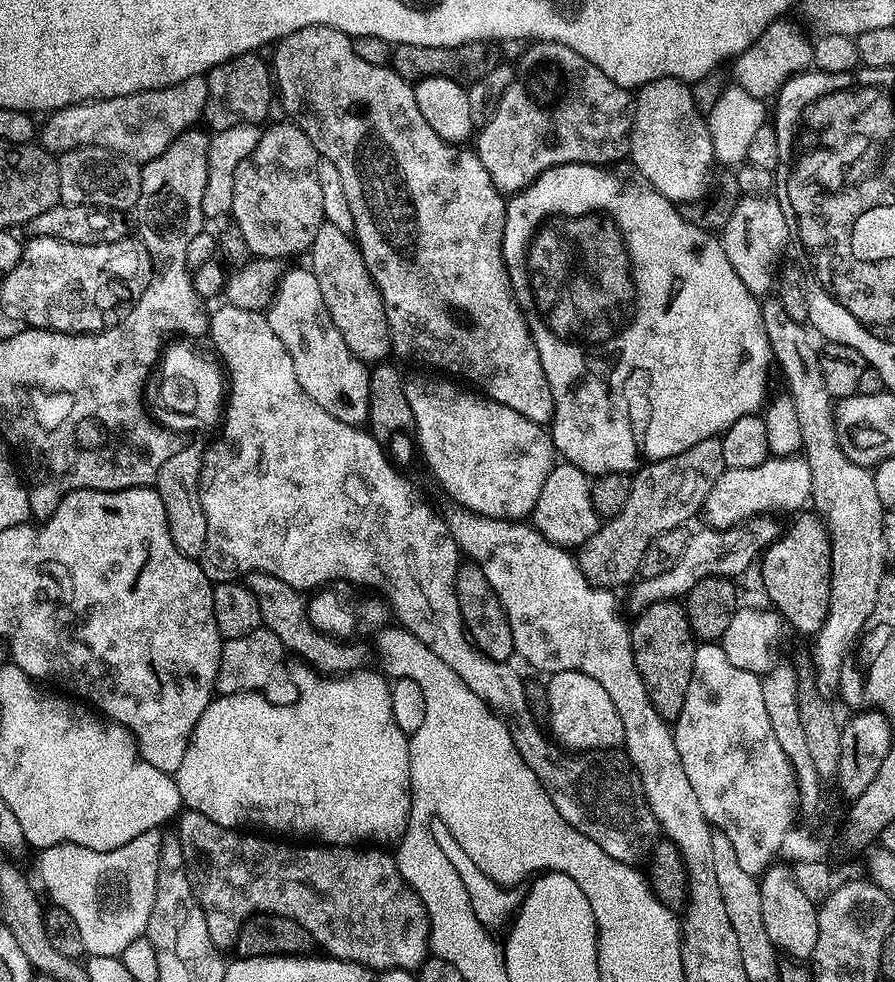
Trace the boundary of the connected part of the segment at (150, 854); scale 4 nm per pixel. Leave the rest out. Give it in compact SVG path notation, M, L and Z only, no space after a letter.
M159 831L138 834L126 846L109 852L90 850L77 844L59 844L43 849L40 856L40 880L55 907L66 910L74 918L82 934L82 946L88 956L119 956L126 946L148 931L149 914L156 893L157 866L160 865L162 836Z

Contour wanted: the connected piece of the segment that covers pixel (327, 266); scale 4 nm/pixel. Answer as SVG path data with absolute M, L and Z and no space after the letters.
M324 222L312 242L310 249L312 264L310 271L318 278L318 290L322 290L322 302L342 334L342 342L365 364L372 366L389 359L392 339L386 322L386 310L378 286L366 270L366 262L360 253L360 246L349 233L338 230L338 226Z

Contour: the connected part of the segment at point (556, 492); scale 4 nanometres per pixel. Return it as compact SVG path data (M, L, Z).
M567 462L557 463L542 482L542 494L534 502L530 517L532 527L540 531L552 544L569 550L579 549L595 532L600 530L600 516L590 502L590 477L578 466Z

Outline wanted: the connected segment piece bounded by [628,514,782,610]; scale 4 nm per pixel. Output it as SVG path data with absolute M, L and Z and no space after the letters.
M775 515L756 516L755 519L736 525L735 528L713 528L703 526L693 531L688 538L686 550L682 550L682 558L674 562L666 574L658 574L658 578L637 579L631 585L632 593L628 596L628 604L635 610L649 608L654 602L676 600L688 595L688 591L702 578L711 576L727 576L740 578L748 566L757 561L763 551L773 544L781 534L782 524Z

